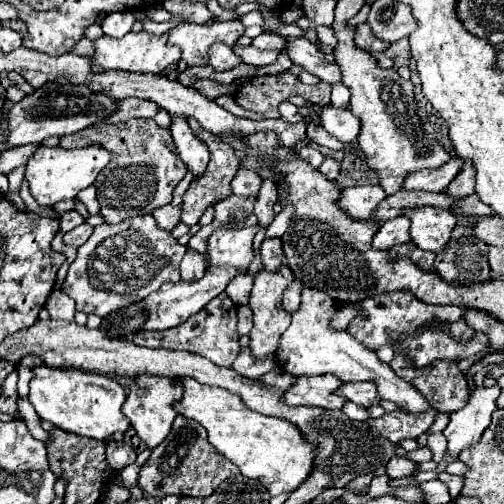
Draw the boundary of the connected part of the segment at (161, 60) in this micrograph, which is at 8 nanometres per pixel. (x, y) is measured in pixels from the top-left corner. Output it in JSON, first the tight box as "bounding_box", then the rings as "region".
{"bounding_box":[88,32,180,74],"region":[[[130,32],[120,40],[100,36],[94,40],[94,54],[88,56],[92,62],[92,70],[124,70],[124,72],[152,72],[158,74],[166,70],[170,64],[176,64],[180,60],[180,50],[176,46],[166,46],[166,36],[154,36],[148,32]]]}

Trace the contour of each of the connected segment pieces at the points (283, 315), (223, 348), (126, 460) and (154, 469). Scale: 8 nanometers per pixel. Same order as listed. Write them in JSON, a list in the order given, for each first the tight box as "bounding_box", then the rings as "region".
[{"bounding_box":[248,264,294,358],"region":[[[280,264],[276,272],[268,272],[262,268],[260,272],[254,274],[254,286],[248,304],[254,312],[254,328],[250,330],[248,336],[250,336],[250,350],[256,358],[264,358],[266,354],[272,354],[278,346],[278,338],[290,326],[290,314],[282,310],[282,294],[292,282],[294,282],[294,272],[288,264]]]},{"bounding_box":[132,292,242,368],"region":[[[222,292],[212,302],[208,302],[208,306],[204,306],[204,310],[200,310],[198,314],[188,318],[180,326],[168,328],[168,330],[156,332],[156,334],[136,334],[132,342],[138,346],[150,346],[150,348],[186,350],[192,354],[200,354],[200,356],[216,362],[218,366],[230,368],[242,350],[238,344],[240,336],[236,332],[236,310],[238,310],[238,306],[228,298],[226,292]]]},{"bounding_box":[108,442,136,470],"region":[[[108,442],[108,464],[114,468],[114,470],[122,470],[124,466],[132,464],[136,460],[136,450],[124,442]]]},{"bounding_box":[138,416,240,498],"region":[[[176,416],[174,426],[168,434],[168,438],[150,454],[148,462],[140,470],[138,486],[152,498],[166,498],[166,496],[196,496],[196,498],[208,498],[216,492],[216,488],[226,482],[228,478],[240,474],[238,466],[228,462],[206,438],[206,430],[192,422],[190,418]]]}]

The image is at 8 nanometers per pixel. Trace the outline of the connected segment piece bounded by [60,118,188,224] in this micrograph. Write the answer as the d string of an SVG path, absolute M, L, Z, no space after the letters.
M132 118L124 122L122 128L118 128L118 124L108 124L106 128L90 126L60 138L60 146L66 148L78 148L90 142L100 142L110 152L108 166L94 182L98 190L98 202L102 206L100 214L108 224L118 224L120 220L132 216L144 216L154 208L168 204L172 200L172 190L188 170L176 154L170 130L158 126L154 119Z

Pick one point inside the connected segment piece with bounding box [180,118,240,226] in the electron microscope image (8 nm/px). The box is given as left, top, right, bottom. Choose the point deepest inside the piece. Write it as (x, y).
(208, 188)

